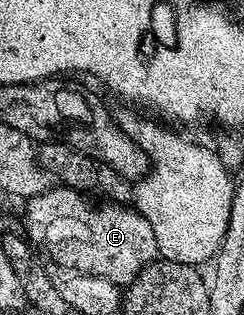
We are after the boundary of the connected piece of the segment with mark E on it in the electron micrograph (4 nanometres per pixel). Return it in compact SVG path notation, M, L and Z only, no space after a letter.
M54 185L49 190L39 193L24 204L24 234L34 248L42 247L59 266L65 267L61 269L82 275L98 275L112 283L128 285L137 278L144 267L158 258L155 229L151 229L149 222L132 206L116 207L113 203L105 203L102 207L96 207L89 198L88 194L73 187L60 185Z

